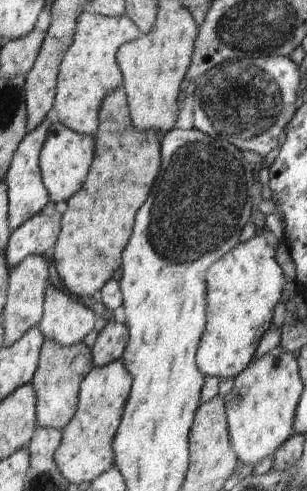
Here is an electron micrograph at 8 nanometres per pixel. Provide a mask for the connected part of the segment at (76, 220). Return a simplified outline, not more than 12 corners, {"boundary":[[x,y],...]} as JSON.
{"boundary":[[124,86],[103,97],[94,159],[66,200],[53,262],[98,296],[161,166]]}

